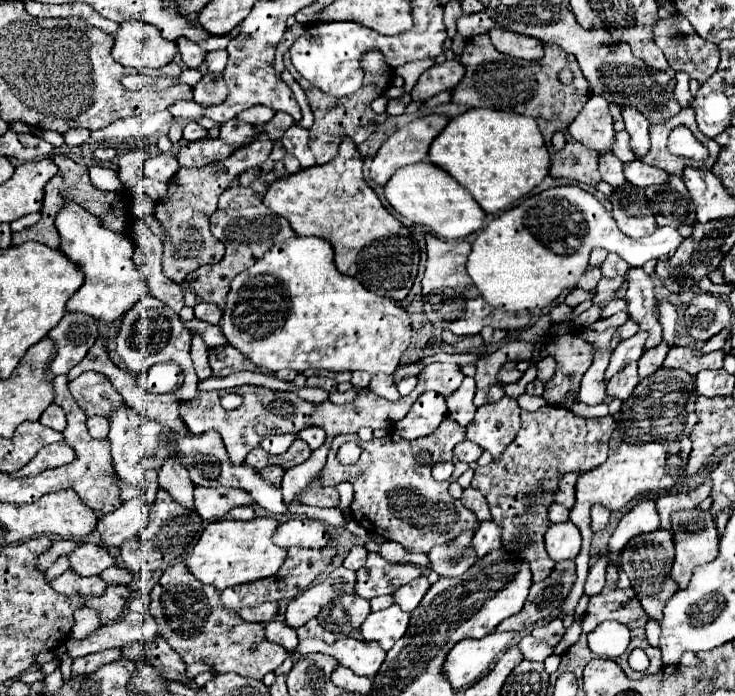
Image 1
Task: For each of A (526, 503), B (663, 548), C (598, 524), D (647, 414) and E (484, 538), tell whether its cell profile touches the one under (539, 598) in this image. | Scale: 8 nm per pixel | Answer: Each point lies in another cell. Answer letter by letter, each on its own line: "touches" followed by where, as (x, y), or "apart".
A: touches (548, 575)
B: apart
C: apart
D: touches (575, 572)
E: apart

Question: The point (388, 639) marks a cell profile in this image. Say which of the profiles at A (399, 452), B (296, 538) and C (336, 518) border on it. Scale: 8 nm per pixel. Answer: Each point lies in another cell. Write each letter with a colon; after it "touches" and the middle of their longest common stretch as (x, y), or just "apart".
A: apart
B: apart
C: apart

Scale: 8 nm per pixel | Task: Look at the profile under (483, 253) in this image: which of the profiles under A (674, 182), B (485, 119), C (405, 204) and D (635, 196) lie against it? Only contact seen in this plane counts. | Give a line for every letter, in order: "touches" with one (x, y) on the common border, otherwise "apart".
A: touches (668, 225)
B: touches (501, 212)
C: touches (480, 228)
D: touches (626, 234)

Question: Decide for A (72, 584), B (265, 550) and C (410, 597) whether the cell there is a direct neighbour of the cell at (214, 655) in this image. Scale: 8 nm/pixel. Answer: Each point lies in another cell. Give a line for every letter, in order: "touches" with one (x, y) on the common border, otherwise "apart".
A: apart
B: touches (198, 579)
C: apart

